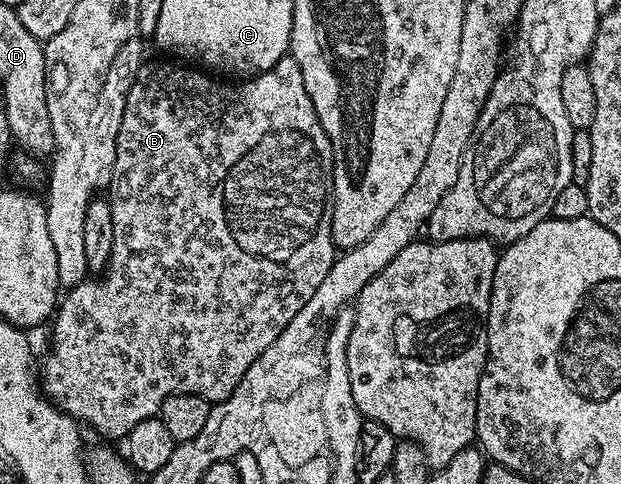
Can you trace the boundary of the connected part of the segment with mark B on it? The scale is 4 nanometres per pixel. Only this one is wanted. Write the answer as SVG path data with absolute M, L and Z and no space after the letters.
M286 53L286 54L285 54L285 55L284 55L284 57L283 57L283 58L282 58L282 59L280 59L280 60L279 60L279 61L278 61L278 62L277 62L277 63L276 63L276 64L275 64L275 66L273 66L273 67L272 67L272 68L271 68L271 69L267 69L267 70L266 70L266 71L264 71L264 73L262 73L262 74L261 74L261 75L255 75L255 76L252 76L252 77L249 77L249 78L246 78L246 79L245 79L245 80L244 80L244 81L222 81L222 80L221 80L221 79L220 79L220 78L217 78L217 77L214 77L214 76L213 76L213 75L212 75L212 74L209 74L209 73L206 73L206 72L205 72L205 71L204 71L204 70L201 70L201 69L194 69L194 68L193 68L193 67L192 67L192 66L189 66L189 65L178 65L178 64L177 64L177 63L176 63L176 62L173 62L173 61L165 61L165 62L169 62L169 63L149 63L149 62L146 62L146 63L145 63L145 64L144 64L144 65L142 65L142 67L141 67L141 68L140 68L140 69L138 69L138 71L137 71L137 73L136 73L136 78L134 78L134 80L133 80L133 84L132 84L132 85L131 85L131 89L130 89L130 90L129 90L129 92L128 92L128 93L127 93L127 101L126 101L126 102L125 102L125 108L124 108L124 109L123 109L123 121L122 121L122 122L121 122L121 124L120 124L120 125L119 125L119 137L118 137L118 138L117 138L117 152L116 152L116 153L115 153L115 165L114 165L114 166L113 166L113 179L112 179L112 181L110 181L110 182L109 182L109 186L108 186L108 188L107 188L107 198L108 198L108 201L109 201L109 204L110 204L110 205L111 205L111 218L112 218L112 220L114 220L114 221L115 221L115 245L111 245L111 261L110 261L110 262L109 262L109 264L108 264L108 265L106 265L106 266L105 266L105 269L104 269L104 272L103 272L103 274L102 274L102 275L101 275L101 276L100 276L100 277L89 277L89 278L86 278L86 280L85 280L85 282L84 282L84 283L80 283L80 285L79 285L79 286L78 286L78 287L71 287L71 288L68 288L68 290L66 290L66 291L65 291L65 292L64 292L64 295L63 295L63 298L62 298L62 299L61 299L61 300L60 300L60 302L58 302L58 305L57 305L57 310L56 310L56 312L55 312L55 314L54 314L54 316L53 316L53 318L52 318L52 320L51 320L51 328L52 328L52 327L53 327L53 344L51 344L51 345L50 345L50 347L49 347L49 356L47 356L47 357L46 357L46 359L45 359L45 364L43 364L43 365L42 365L42 367L41 367L41 364L40 364L40 367L39 367L39 386L40 386L40 388L41 388L41 390L42 390L42 391L44 391L44 392L45 392L45 397L46 397L46 399L48 399L48 400L49 400L49 402L51 402L51 403L53 403L53 404L54 404L54 405L56 405L56 407L58 407L58 409L59 409L59 410L60 410L60 411L66 411L66 413L67 413L67 414L69 414L69 415L70 415L70 416L71 416L71 418L73 418L73 419L76 419L76 420L78 420L78 421L80 421L80 422L81 422L81 423L82 423L82 424L84 424L84 426L85 426L85 427L86 427L86 428L88 428L88 427L87 427L87 426L89 426L89 427L94 427L94 429L95 429L95 430L97 430L97 431L98 431L98 433L99 433L99 434L101 434L101 435L106 435L106 437L107 437L107 438L109 438L109 439L117 439L117 441L121 441L121 440L124 440L124 437L125 437L125 435L126 435L126 434L127 434L127 433L131 433L131 429L135 429L135 425L139 425L139 421L147 421L147 420L148 420L148 419L151 419L151 418L154 418L154 416L156 416L156 415L157 415L157 414L158 414L158 412L160 412L160 410L161 410L161 406L162 406L162 405L163 405L163 401L164 401L164 400L165 400L165 399L166 399L166 398L167 398L167 397L171 397L171 396L172 396L172 395L198 395L198 396L199 396L199 397L203 397L203 398L204 398L204 399L206 399L206 401L207 401L207 402L208 402L208 403L209 403L209 404L211 404L211 405L212 405L212 404L214 404L214 403L221 403L221 402L222 402L222 401L224 401L224 399L226 399L226 398L227 398L227 397L231 397L231 393L232 393L232 392L233 392L233 390L234 390L234 389L235 389L235 385L239 385L239 381L243 381L243 373L247 373L247 369L251 369L251 365L252 365L252 364L253 364L253 362L254 362L254 361L256 361L256 360L257 360L257 359L258 359L258 357L260 357L260 356L261 356L261 354L263 354L263 353L264 353L264 352L265 352L265 350L266 350L266 349L268 349L268 348L269 348L269 346L270 346L270 345L272 345L272 343L273 343L273 342L275 342L275 341L276 341L276 340L277 340L277 338L278 338L278 337L279 337L279 333L283 333L283 329L287 329L287 325L288 325L288 324L289 324L289 322L290 322L290 321L291 321L291 317L295 317L295 313L299 313L299 309L303 309L303 305L307 305L307 301L311 301L311 297L315 297L315 296L316 296L316 295L318 295L318 294L319 294L319 292L320 292L320 291L321 291L321 290L322 290L322 288L324 288L324 287L325 287L325 278L326 278L326 277L327 277L327 273L328 273L328 272L329 272L329 271L330 271L330 269L332 269L332 267L333 267L333 261L334 261L334 258L335 258L335 248L334 248L334 245L333 245L333 212L332 212L332 210L330 210L330 208L329 208L329 206L330 206L330 203L331 203L331 180L332 180L332 177L333 177L333 154L332 154L332 153L331 153L331 141L330 141L330 140L329 140L329 138L328 138L328 137L327 137L327 133L323 133L323 125L319 125L319 117L315 117L315 105L311 105L311 97L307 97L307 85L303 85L303 73L299 73L299 65L298 65L298 64L297 64L297 63L296 63L296 62L295 62L295 60L293 60L293 56L292 56L292 55L290 55L290 54L288 54L288 53Z

